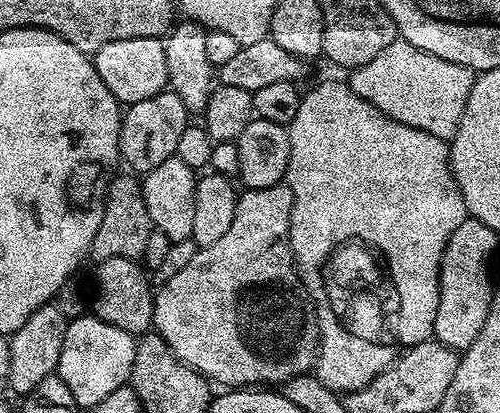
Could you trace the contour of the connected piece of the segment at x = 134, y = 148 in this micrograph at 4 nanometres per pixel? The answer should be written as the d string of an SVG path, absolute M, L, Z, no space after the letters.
M161 90L149 100L140 100L140 104L125 107L120 128L118 152L123 163L127 162L129 169L135 175L144 176L152 172L152 168L164 164L164 160L176 155L176 144L180 144L180 135L184 128L191 125L192 115L184 108L184 100L176 96L173 90Z

